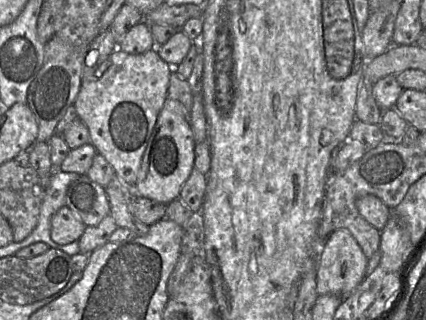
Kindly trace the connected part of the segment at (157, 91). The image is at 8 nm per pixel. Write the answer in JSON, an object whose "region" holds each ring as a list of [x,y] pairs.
{"region":[[[155,48],[142,54],[129,54],[116,49],[110,55],[109,61],[109,68],[97,80],[82,81],[73,106],[78,118],[89,130],[90,144],[114,168],[116,177],[134,190],[142,156],[154,134],[159,112],[168,98],[168,86],[173,67],[159,56]]]}

